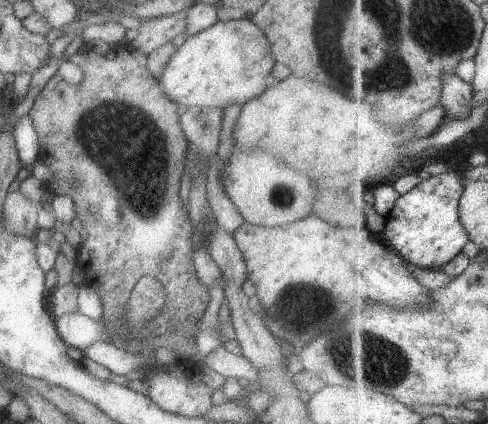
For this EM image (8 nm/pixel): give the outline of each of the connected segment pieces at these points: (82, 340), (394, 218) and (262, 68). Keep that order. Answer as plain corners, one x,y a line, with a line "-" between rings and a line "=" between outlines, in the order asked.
79,312
65,313
53,319
57,334
67,347
71,346
71,348
83,351
93,342
107,340
101,334
98,323
=
452,170
431,175
421,181
397,199
393,210
381,224
381,239
409,264
426,269
443,269
448,262
464,252
470,241
465,225
461,224
460,215
460,200
465,188
462,173
=
247,17
225,22
217,20
205,30
193,36
187,36
187,39
176,50
177,52
173,53
163,68
158,83
165,96
176,103
180,110
192,106
222,109
232,104
243,106
247,100
257,98
267,88
265,79
275,65
275,60
269,52
267,36

